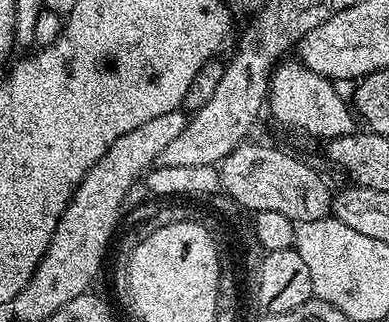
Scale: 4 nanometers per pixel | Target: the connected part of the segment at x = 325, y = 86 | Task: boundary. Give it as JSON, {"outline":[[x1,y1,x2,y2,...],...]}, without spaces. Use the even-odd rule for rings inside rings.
{"outline":[[284,59,272,70,268,90,267,108,272,117,284,129,301,129,323,139,341,137,353,132,354,113,349,102,338,95,335,84,326,77,319,77,299,60]]}

